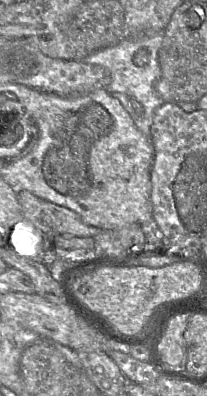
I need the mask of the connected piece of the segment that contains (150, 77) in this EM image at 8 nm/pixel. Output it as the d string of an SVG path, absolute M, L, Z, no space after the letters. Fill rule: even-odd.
M122 40L117 45L90 53L88 56L84 57L81 61L98 65L105 68L110 75L110 82L106 86L106 91L111 94L111 96L119 101L121 106L130 114L134 121L136 128L141 131L146 136L151 136L151 125L153 122L153 116L156 109L161 106L164 101L156 92L156 84L161 76L161 69L158 61L158 51L160 47L156 49L142 48L141 50L146 50L149 53L149 60L146 65L138 67L134 64L133 58L136 55L138 49L137 40ZM129 98L134 98L143 107L143 114L137 115L129 105Z

